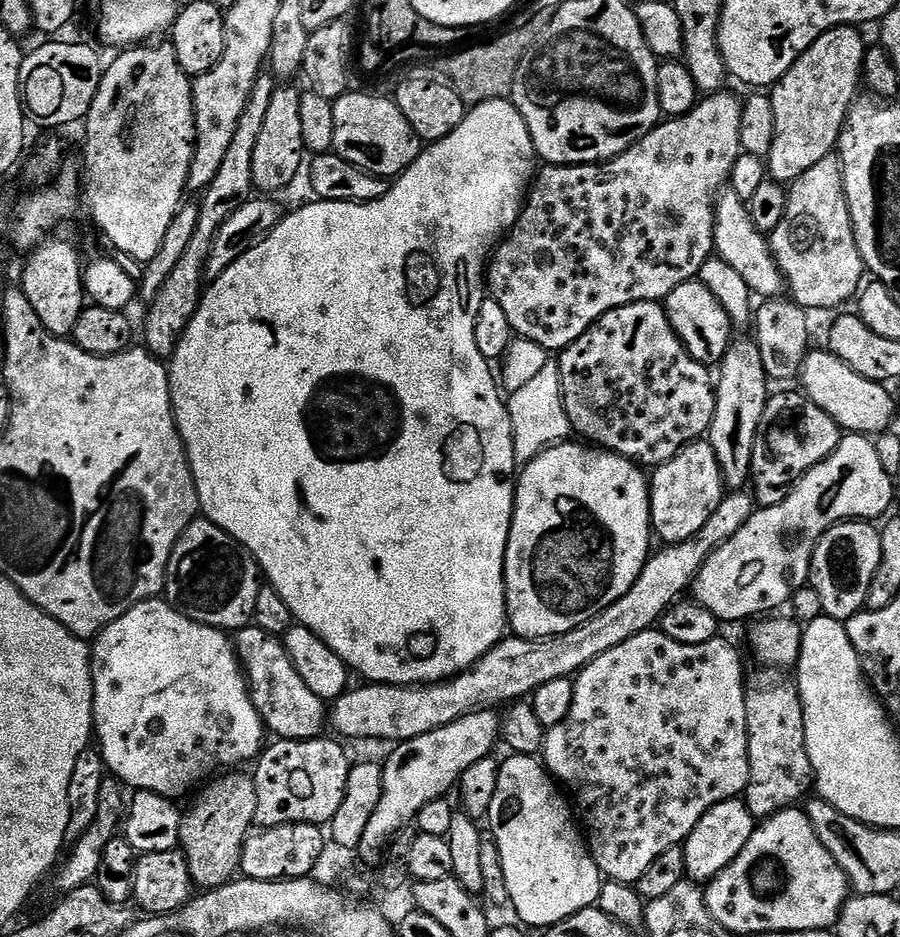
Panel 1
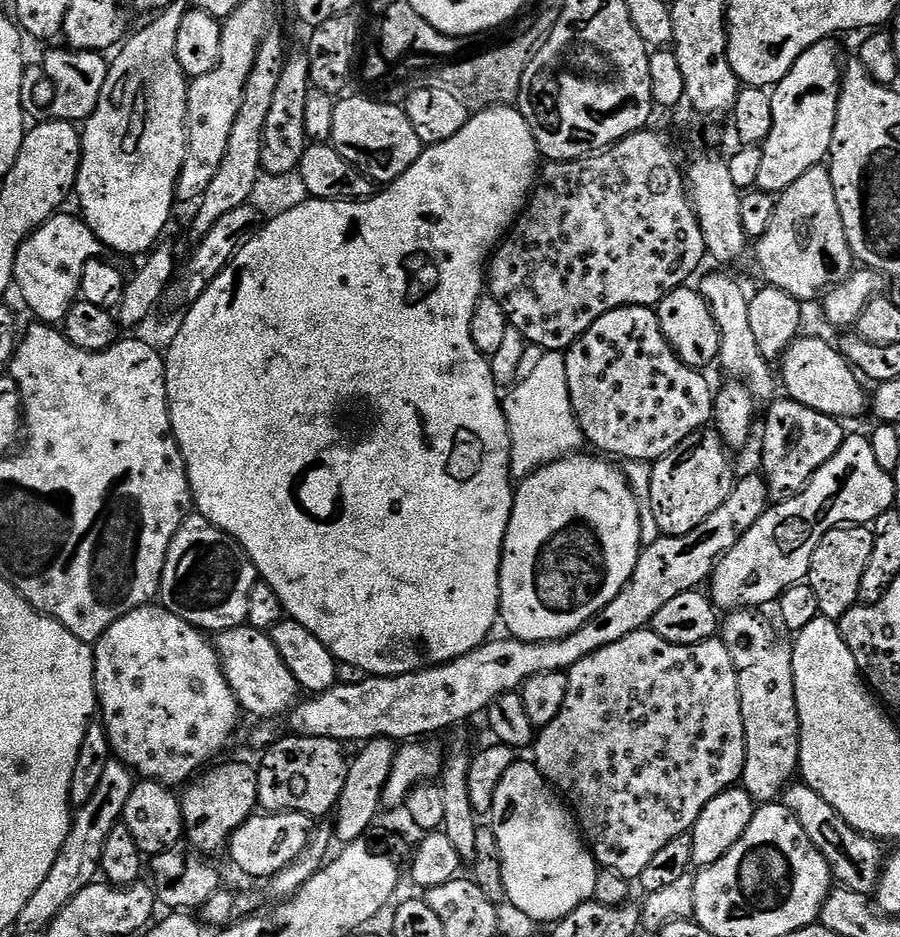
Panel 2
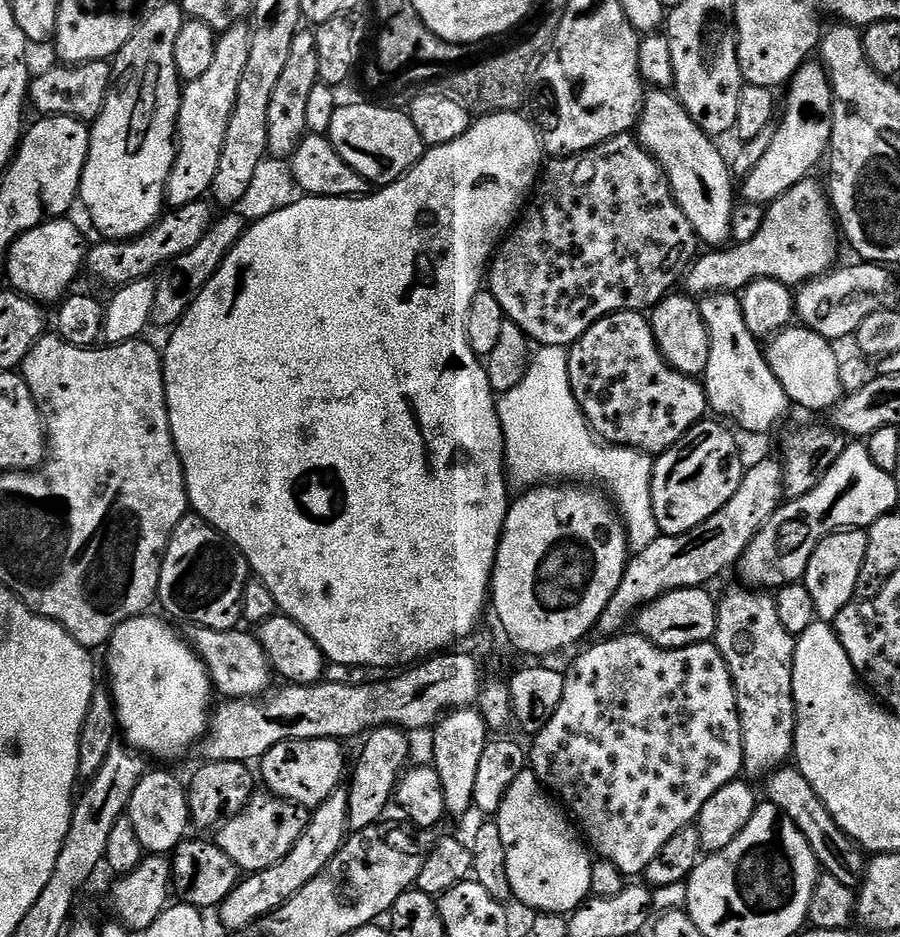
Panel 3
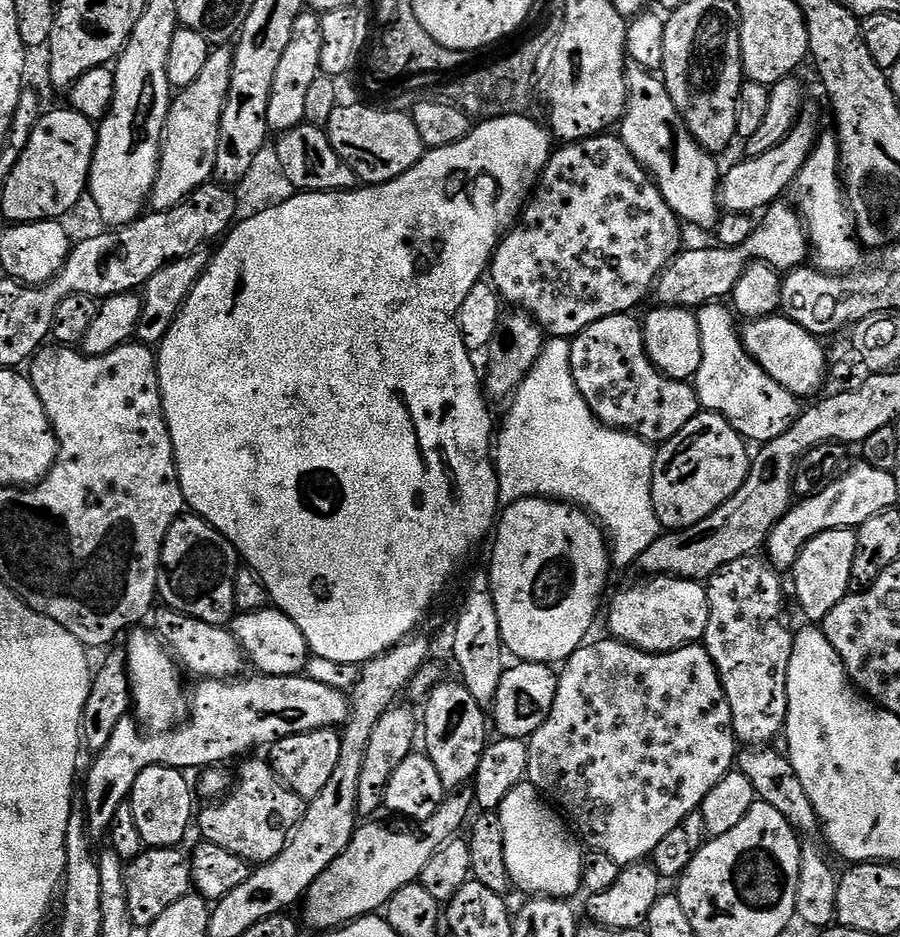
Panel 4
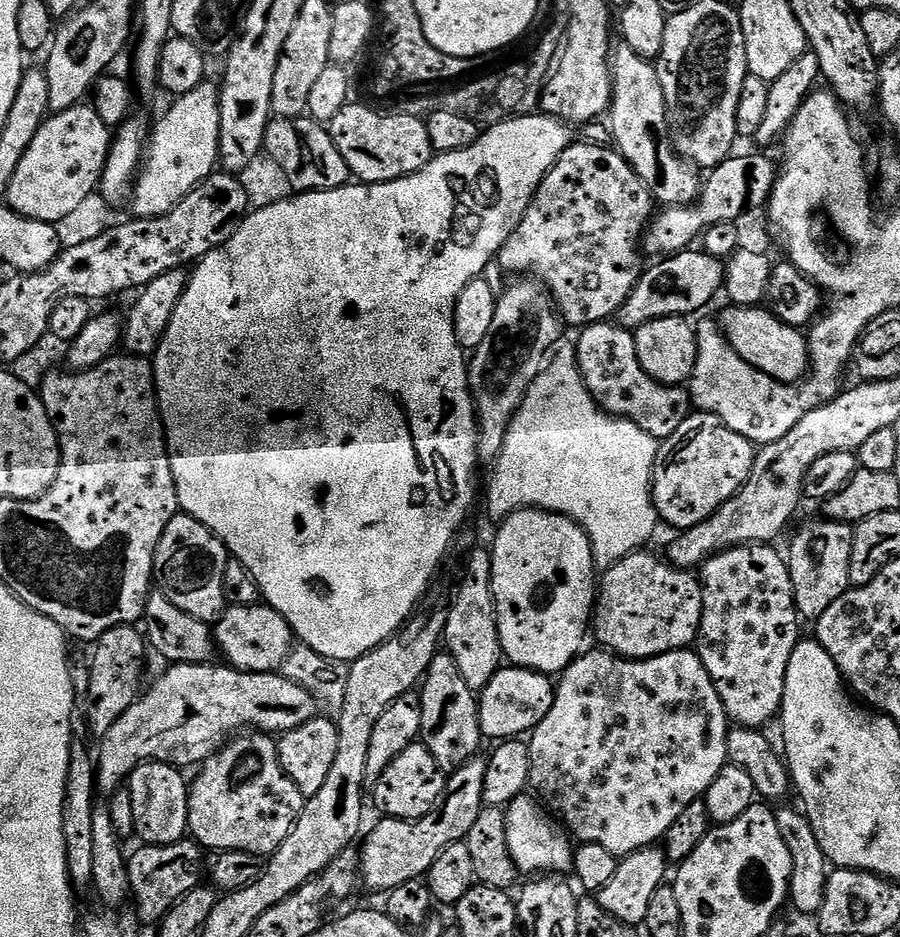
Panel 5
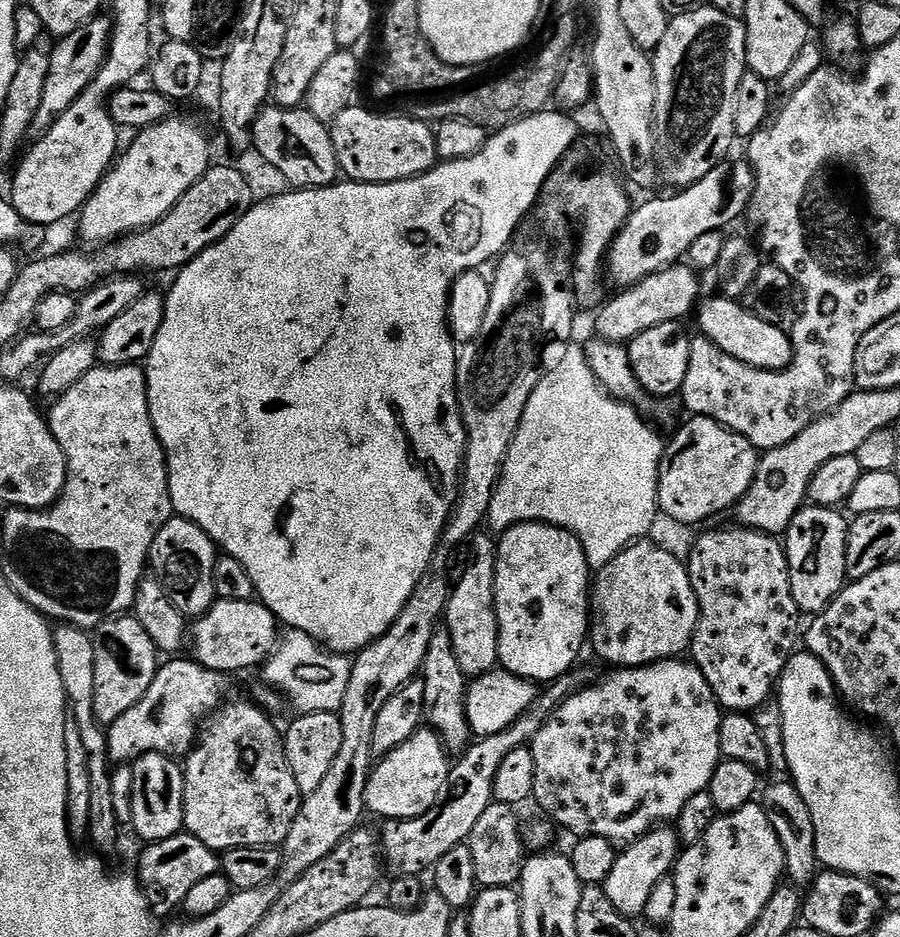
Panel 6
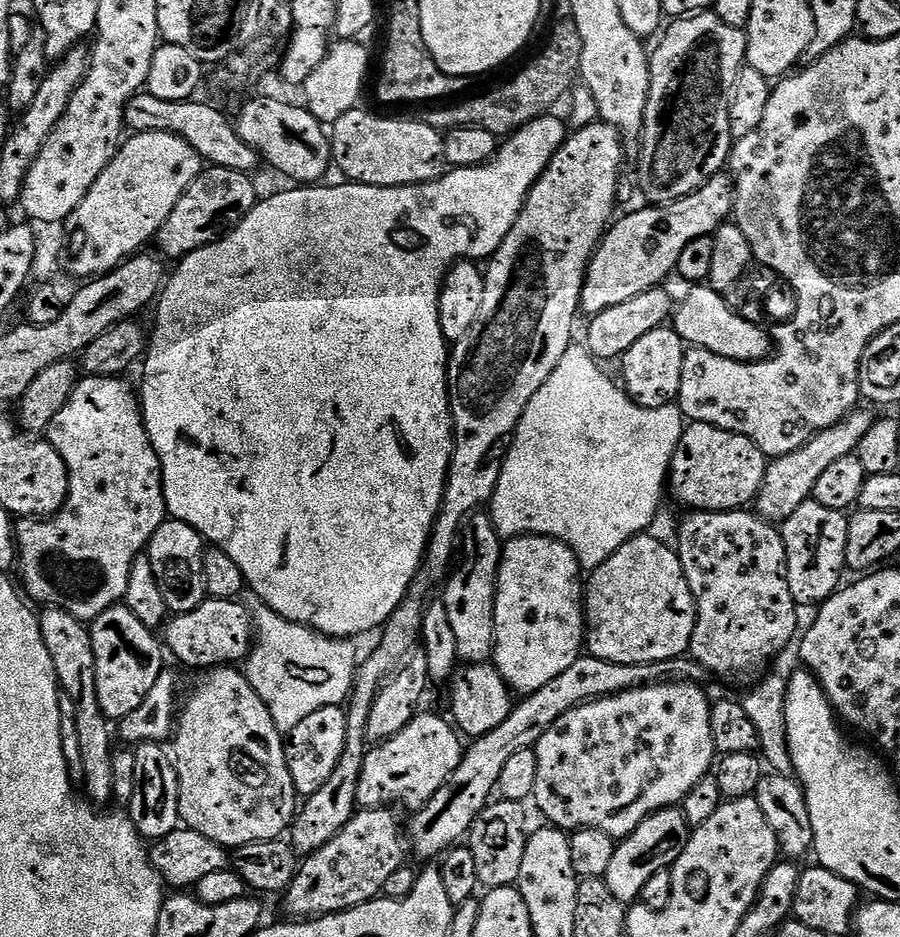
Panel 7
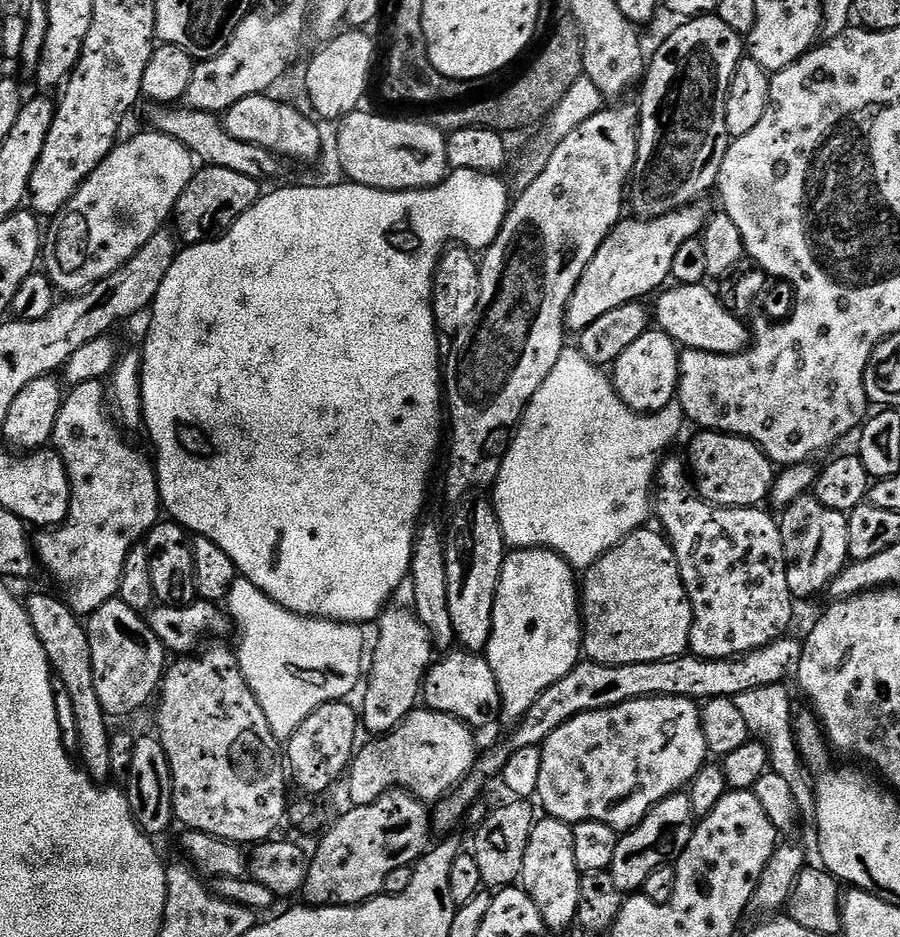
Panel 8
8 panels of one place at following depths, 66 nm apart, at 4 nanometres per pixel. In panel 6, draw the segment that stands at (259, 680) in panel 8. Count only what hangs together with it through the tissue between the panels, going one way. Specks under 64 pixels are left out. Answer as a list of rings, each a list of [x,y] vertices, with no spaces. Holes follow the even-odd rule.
[[[288,630],[279,637],[276,651],[263,665],[265,685],[279,693],[285,692],[297,713],[335,712],[339,713],[346,686],[350,682],[352,660],[347,655],[333,652],[310,638],[305,632]]]

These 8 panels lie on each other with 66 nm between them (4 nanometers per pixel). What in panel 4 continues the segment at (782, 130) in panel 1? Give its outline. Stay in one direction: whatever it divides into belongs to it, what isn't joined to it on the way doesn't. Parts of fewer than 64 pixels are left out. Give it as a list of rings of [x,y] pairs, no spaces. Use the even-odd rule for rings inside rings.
[[[805,103],[800,109],[800,116],[790,134],[774,150],[766,150],[766,154],[744,158],[741,164],[723,173],[720,182],[720,202],[729,212],[759,213],[781,199],[784,191],[791,189],[796,182],[796,175],[808,160],[816,147],[822,129],[820,129],[820,112],[814,105]],[[760,208],[760,209],[759,209]],[[757,211],[757,212],[756,212]]]

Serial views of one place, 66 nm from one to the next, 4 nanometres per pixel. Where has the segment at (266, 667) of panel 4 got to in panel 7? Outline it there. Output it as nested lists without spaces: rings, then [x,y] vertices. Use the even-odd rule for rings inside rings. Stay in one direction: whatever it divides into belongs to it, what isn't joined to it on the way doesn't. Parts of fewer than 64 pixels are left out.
[[[205,598],[194,610],[173,615],[163,629],[164,636],[162,632],[162,644],[170,653],[171,659],[173,656],[178,663],[185,664],[188,668],[200,668],[199,670],[236,666],[247,661],[254,643],[254,616],[240,603],[239,599]]]

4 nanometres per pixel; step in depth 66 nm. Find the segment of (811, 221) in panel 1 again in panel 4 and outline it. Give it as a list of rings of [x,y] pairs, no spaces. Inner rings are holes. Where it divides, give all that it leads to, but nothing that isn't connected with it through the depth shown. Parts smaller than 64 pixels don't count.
[[[777,202],[769,204],[753,227],[750,238],[737,248],[696,248],[693,252],[684,252],[664,273],[656,284],[657,305],[665,308],[691,308],[693,310],[704,304],[723,301],[731,297],[734,286],[738,286],[738,278],[749,264],[759,262],[768,264],[781,274],[799,268],[809,259],[810,245],[808,230],[797,209],[791,203]]]

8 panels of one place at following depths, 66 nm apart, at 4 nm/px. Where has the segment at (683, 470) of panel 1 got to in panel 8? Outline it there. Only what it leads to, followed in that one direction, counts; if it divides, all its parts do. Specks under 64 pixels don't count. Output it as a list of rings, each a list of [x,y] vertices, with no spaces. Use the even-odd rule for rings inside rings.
[[[700,430],[695,434],[686,460],[701,500],[719,508],[754,508],[771,497],[774,465],[763,448],[741,436],[729,436],[727,432]]]

